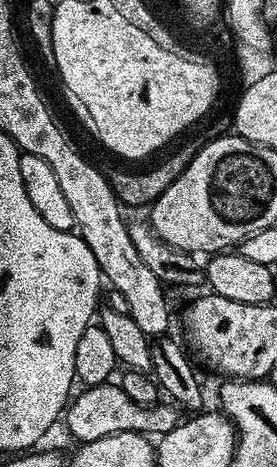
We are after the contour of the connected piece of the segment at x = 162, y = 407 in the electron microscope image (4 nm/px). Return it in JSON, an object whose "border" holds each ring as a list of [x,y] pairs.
{"border":[[[119,383],[88,385],[79,392],[83,393],[77,394],[76,392],[65,410],[67,429],[79,443],[96,441],[105,435],[117,435],[118,433],[162,435],[173,431],[173,427],[181,420],[180,410],[174,404],[142,405],[135,403],[133,399],[129,399],[129,395],[125,395],[123,386]]]}

